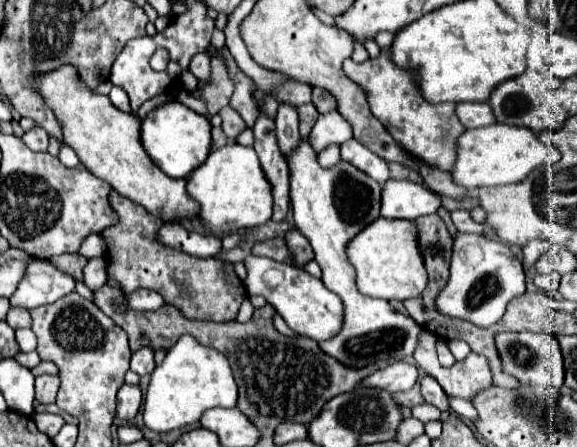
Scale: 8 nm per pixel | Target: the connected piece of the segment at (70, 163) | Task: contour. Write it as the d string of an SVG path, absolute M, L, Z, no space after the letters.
M62 145L60 147L60 161L62 161L62 165L66 165L66 167L76 167L80 161L78 161L78 157L76 157L76 153L68 147L68 145Z

